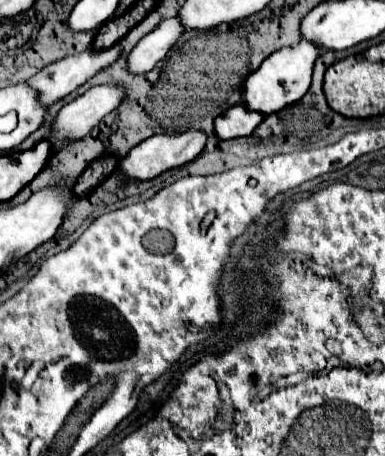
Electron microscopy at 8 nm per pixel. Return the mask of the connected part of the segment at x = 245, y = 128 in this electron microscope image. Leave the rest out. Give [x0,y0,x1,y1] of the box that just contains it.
[215,104,265,140]

